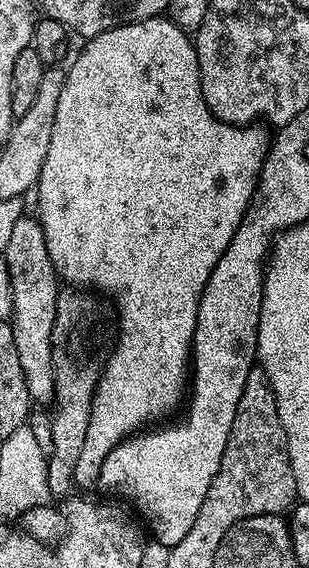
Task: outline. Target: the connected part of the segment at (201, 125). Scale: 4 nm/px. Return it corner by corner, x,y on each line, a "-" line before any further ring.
156,16
138,24
112,28
100,36
90,36
84,44
85,49
77,57
72,57
73,65
68,65
68,75
63,82
63,90
59,93
55,126
51,130
51,146
47,146
47,158
43,158
43,170
39,174
35,189
35,215
43,226
43,238
47,238
47,254
51,254
51,262
58,277
66,285
96,290
101,294
110,292
117,299
115,328
121,333
118,336
116,333
115,343
108,353
105,367
101,370
97,388
93,391
91,422
87,424
87,438
83,440
81,462
73,471
73,483
78,489
96,489
103,462
107,462
107,454
111,454
111,450
115,450
115,446
119,446
127,437
142,431
146,426
164,421
161,419
171,415
177,407
180,409
186,399
199,298
207,286
207,278
211,278
211,270
215,270
215,262
223,258
223,250
227,250
235,230
241,225
241,220
249,209
253,191
256,190
257,180
261,176
265,155
269,152
271,136
270,133
265,133
261,126
243,130
240,124
225,124
214,118
201,93
201,67
197,61
196,43
191,39
190,33
185,32
173,20

